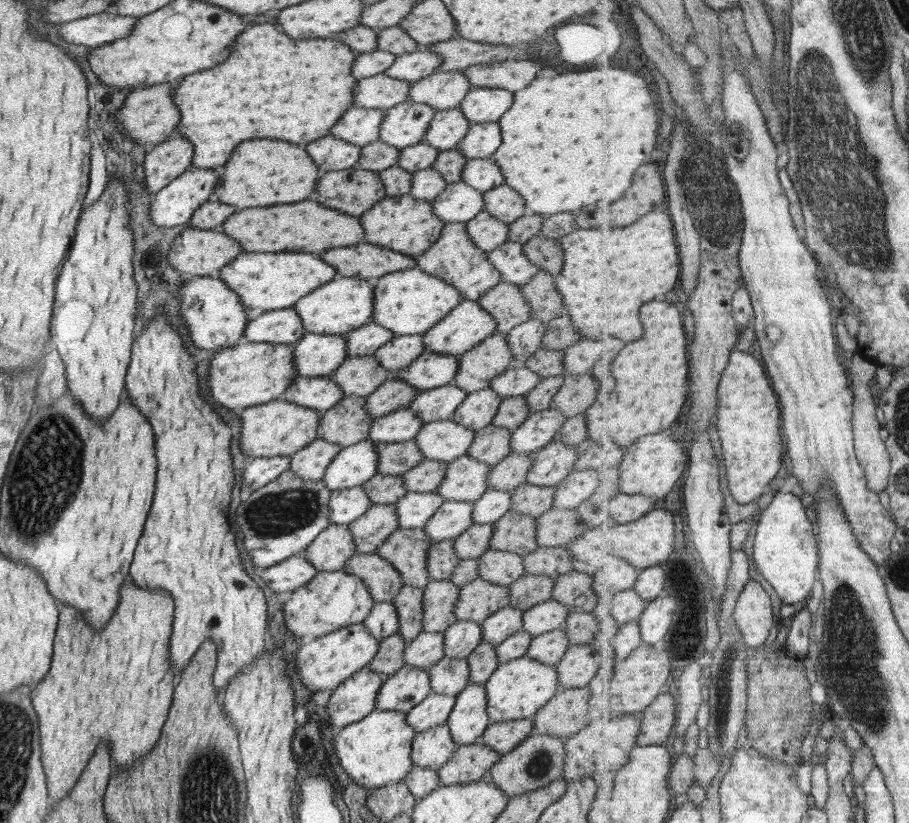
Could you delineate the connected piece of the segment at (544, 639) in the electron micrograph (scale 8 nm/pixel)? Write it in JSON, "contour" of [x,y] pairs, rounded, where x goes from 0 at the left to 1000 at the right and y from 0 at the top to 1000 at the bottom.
{"contour":[[[619,763],[606,765],[586,774],[580,796],[596,807],[612,808],[627,785]]]}

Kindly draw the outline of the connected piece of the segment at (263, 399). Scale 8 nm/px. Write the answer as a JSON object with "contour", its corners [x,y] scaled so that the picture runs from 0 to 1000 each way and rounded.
{"contour":[[[267,412],[257,420],[240,425],[229,450],[231,484],[238,492],[259,501],[309,484],[328,454],[323,443],[322,423],[323,418],[300,419],[297,416]]]}

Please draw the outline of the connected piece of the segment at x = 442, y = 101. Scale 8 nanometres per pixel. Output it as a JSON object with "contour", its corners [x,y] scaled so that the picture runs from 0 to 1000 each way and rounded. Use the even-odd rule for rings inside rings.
{"contour":[[[480,86],[455,98],[448,119],[484,135],[504,130],[517,108],[519,104],[507,86]]]}

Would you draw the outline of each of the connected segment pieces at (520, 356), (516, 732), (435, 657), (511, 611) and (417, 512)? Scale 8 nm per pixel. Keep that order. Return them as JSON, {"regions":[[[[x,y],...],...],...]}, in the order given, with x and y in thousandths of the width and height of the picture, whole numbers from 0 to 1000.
{"regions":[[[[581,388],[557,405],[558,417],[563,429],[563,436],[576,440],[583,436],[596,420],[596,409],[601,401],[595,388]]],[[[585,872],[540,878],[529,894],[529,902],[551,917],[565,911],[572,902],[586,892]]],[[[463,768],[453,780],[447,783],[444,789],[447,808],[475,812],[488,796],[488,772],[486,768]]],[[[560,736],[547,741],[535,753],[528,756],[531,778],[545,785],[549,784],[560,773],[574,765],[574,747],[574,741]]],[[[448,598],[435,612],[440,643],[465,640],[477,622],[488,612],[482,598]]]]}

